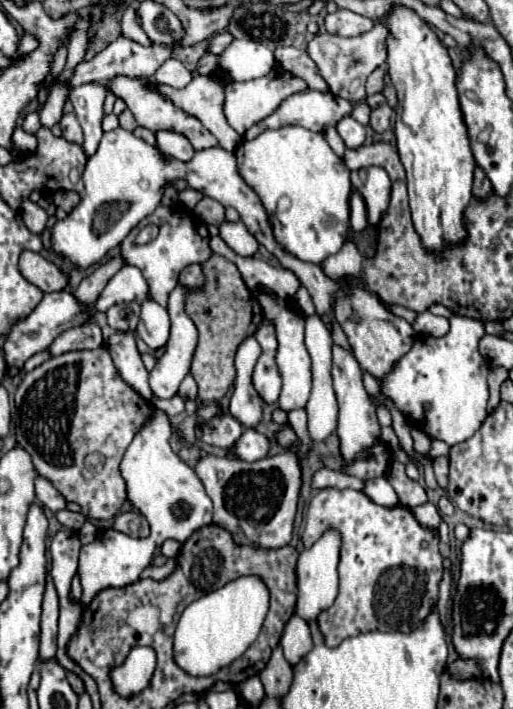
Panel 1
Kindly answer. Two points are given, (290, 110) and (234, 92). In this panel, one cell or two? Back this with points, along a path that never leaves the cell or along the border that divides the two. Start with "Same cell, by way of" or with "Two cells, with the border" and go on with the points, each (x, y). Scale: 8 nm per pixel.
Two cells, with the border (242, 136), (255, 123), (259, 123), (259, 121), (274, 113), (283, 104), (285, 99), (288, 99), (291, 95), (302, 93), (308, 88)

